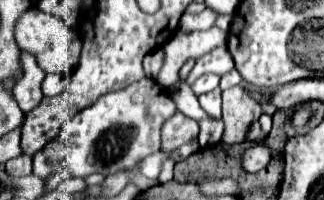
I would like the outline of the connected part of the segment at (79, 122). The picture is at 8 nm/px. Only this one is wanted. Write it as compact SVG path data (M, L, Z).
M148 77L130 83L120 91L106 93L64 123L58 137L32 157L34 173L44 181L52 175L58 175L60 181L64 181L70 177L88 177L92 173L114 175L126 171L144 157L160 151L162 125L174 113L178 113L178 109L168 89Z

